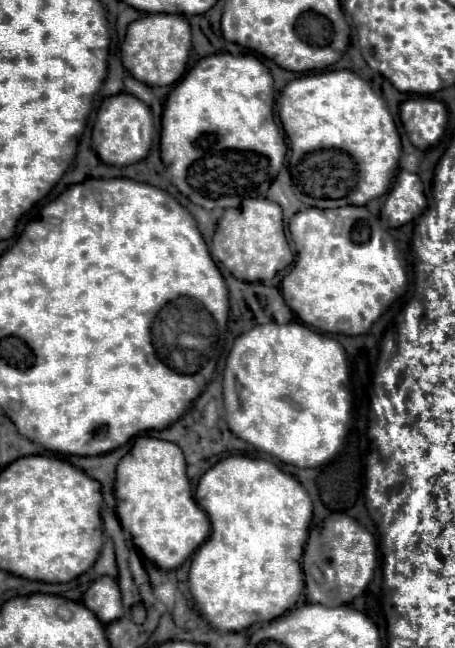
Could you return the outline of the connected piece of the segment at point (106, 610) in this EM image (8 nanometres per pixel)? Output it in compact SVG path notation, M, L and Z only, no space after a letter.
M110 576L94 580L84 594L84 606L90 608L104 624L118 620L124 614L118 582Z

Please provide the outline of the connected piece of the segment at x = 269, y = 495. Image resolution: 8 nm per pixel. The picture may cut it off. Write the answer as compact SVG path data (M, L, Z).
M230 456L212 466L196 486L196 502L212 522L210 538L192 556L190 592L210 626L220 632L240 632L256 622L270 622L290 610L304 588L302 552L312 522L312 500L300 482L268 460Z

